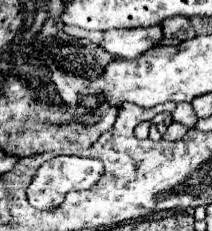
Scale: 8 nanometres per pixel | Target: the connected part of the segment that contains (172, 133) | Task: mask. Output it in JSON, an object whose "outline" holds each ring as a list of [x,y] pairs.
{"outline":[[[172,122],[172,124],[168,124],[168,128],[166,128],[166,132],[162,134],[162,138],[164,138],[164,140],[180,140],[180,138],[184,136],[184,132],[188,132],[186,126],[182,126],[182,124],[178,124],[178,122]]]}

